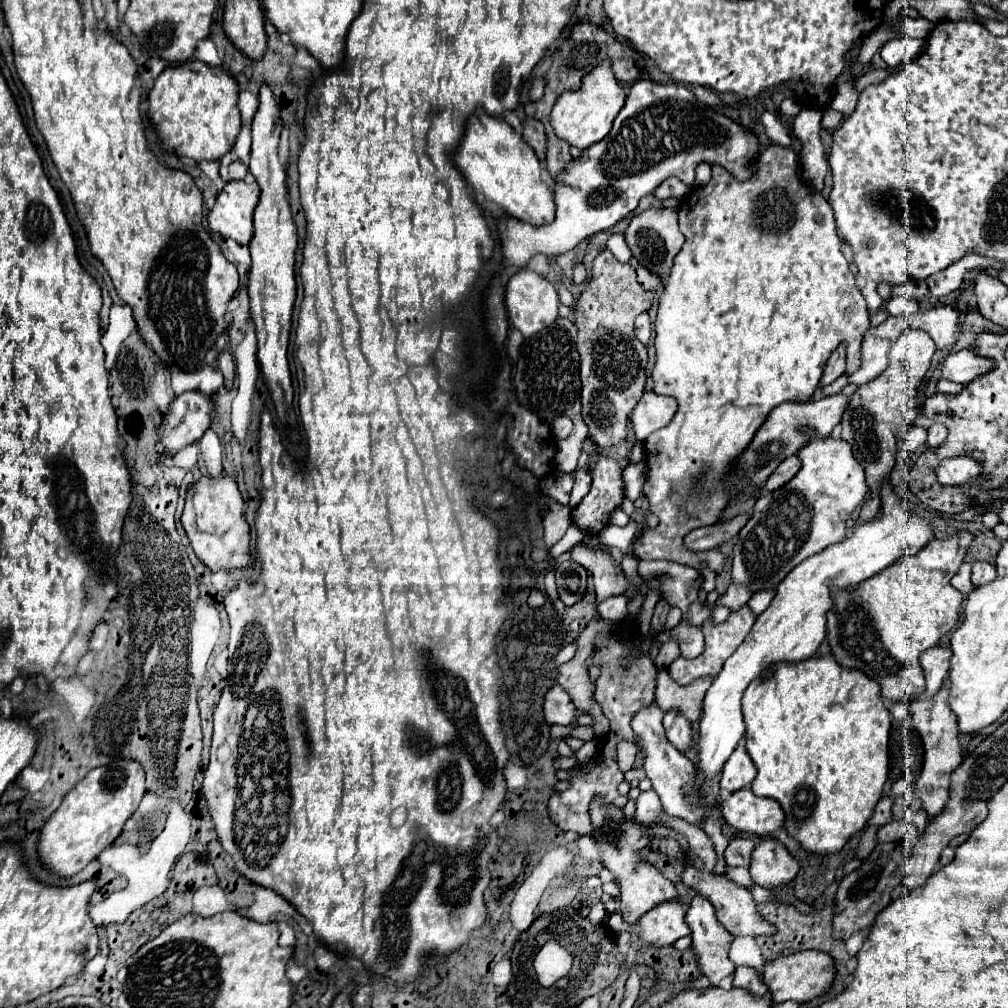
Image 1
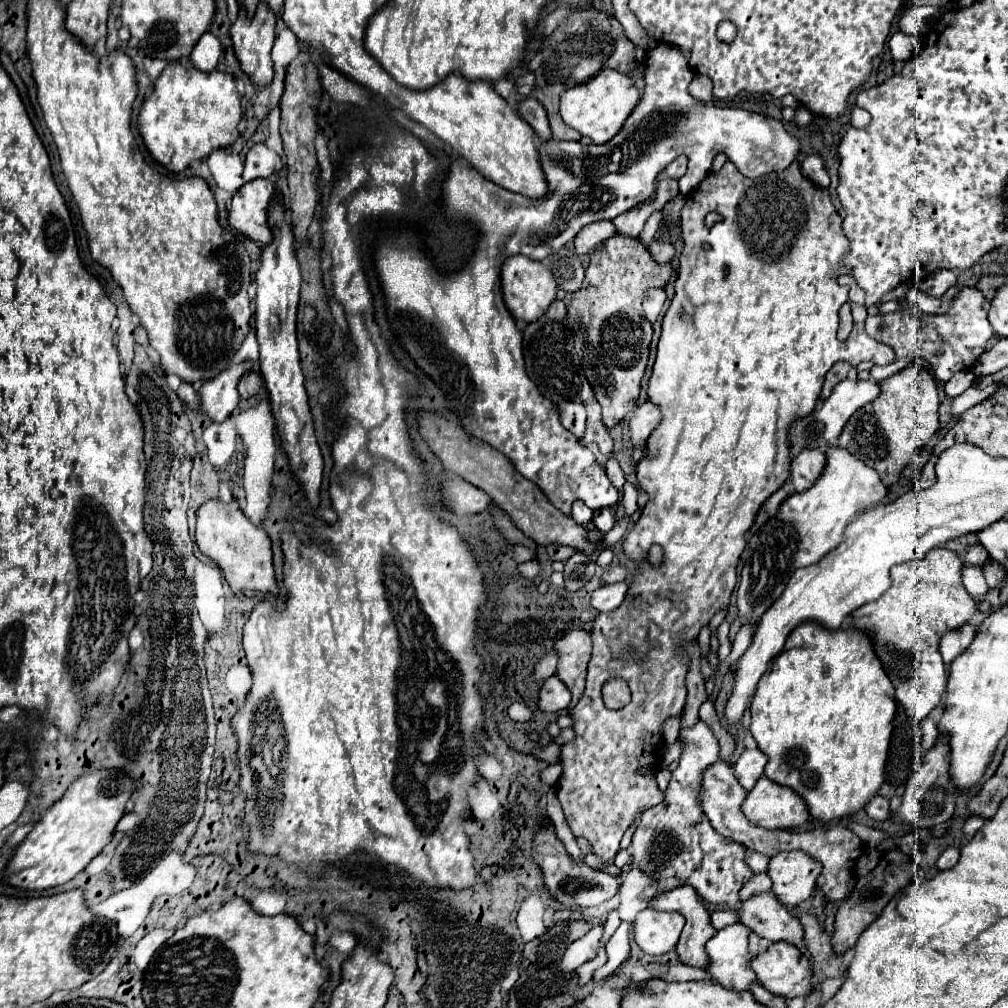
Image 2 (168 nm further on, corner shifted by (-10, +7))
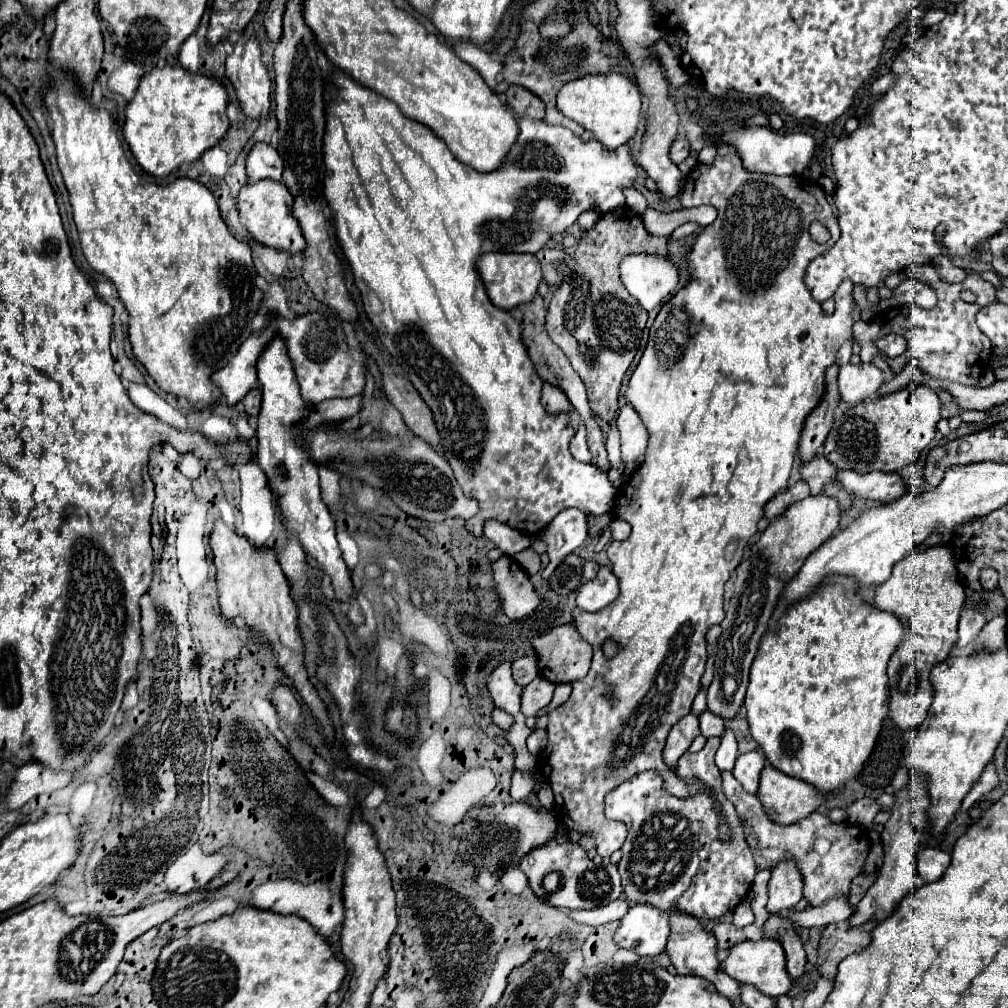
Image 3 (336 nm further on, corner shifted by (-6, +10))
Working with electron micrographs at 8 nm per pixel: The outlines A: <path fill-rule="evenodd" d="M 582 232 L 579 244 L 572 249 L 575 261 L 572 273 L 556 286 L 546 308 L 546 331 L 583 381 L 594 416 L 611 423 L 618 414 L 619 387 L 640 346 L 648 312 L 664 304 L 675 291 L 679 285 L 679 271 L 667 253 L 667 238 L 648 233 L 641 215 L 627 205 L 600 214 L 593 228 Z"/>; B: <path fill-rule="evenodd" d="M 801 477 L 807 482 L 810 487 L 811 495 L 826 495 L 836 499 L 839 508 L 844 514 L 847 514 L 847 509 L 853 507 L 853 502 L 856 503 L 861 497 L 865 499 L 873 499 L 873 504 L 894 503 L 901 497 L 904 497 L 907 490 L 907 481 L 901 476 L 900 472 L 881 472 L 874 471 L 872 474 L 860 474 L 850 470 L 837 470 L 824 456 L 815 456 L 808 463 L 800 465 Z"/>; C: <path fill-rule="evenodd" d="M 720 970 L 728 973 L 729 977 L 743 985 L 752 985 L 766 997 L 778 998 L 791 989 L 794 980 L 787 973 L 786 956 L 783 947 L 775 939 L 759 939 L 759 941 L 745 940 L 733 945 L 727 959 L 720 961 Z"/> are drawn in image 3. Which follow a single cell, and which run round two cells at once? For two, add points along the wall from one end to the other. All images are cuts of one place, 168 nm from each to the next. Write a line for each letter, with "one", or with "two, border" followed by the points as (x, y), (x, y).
A: two, border (667, 254), (630, 252), (618, 264), (618, 275), (621, 283), (647, 312)
B: two, border (838, 470), (836, 472), (836, 480), (857, 499)
C: one

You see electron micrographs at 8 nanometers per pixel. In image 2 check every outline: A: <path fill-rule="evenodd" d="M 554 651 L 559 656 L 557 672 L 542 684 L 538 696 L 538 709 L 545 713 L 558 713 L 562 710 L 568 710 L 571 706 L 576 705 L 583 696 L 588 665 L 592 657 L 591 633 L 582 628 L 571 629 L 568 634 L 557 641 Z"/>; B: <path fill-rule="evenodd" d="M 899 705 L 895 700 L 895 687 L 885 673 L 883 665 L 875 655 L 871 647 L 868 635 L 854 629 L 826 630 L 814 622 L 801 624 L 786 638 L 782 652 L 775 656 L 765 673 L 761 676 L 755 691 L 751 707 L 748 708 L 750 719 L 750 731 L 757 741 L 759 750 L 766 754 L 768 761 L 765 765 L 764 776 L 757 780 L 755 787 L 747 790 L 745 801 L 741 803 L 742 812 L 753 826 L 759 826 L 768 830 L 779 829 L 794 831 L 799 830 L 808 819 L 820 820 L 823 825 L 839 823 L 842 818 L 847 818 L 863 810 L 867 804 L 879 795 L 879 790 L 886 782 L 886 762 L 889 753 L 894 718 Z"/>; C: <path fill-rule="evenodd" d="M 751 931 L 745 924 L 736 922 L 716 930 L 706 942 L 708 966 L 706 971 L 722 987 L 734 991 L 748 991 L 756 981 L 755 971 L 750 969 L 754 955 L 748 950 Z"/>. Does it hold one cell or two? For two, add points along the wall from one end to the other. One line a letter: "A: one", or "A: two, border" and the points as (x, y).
A: two, border (556, 673), (568, 689), (572, 705)
B: two, border (764, 776), (780, 785), (790, 787), (804, 801), (810, 818)
C: one

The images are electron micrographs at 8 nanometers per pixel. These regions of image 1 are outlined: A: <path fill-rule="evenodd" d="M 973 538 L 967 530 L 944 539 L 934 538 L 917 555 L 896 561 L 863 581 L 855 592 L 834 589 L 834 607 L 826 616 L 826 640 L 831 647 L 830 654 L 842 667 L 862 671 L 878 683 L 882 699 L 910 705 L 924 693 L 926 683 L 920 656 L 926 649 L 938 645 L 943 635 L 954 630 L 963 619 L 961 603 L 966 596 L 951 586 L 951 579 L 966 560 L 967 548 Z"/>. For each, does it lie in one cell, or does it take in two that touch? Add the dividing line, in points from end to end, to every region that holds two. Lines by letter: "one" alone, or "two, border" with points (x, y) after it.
A: one

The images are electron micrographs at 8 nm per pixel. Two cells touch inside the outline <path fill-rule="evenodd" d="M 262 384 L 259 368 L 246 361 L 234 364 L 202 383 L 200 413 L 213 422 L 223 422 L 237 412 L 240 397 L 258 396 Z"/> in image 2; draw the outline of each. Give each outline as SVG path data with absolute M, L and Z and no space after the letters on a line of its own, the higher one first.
M243 361L221 371L215 378L204 381L198 390L200 413L216 423L235 414L240 400L239 379L252 368L254 366L251 363Z
M254 367L245 373L238 382L238 394L240 397L256 397L259 395L263 381L259 368Z

